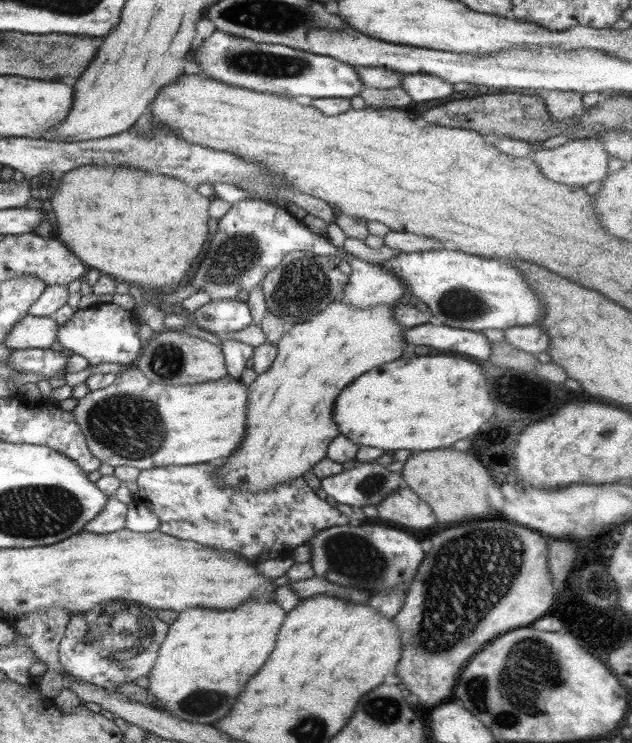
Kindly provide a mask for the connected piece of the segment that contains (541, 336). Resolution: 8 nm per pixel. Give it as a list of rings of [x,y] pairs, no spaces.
[[[528,324],[528,326],[512,326],[506,328],[504,338],[512,346],[530,354],[540,354],[550,348],[550,337],[538,325]]]

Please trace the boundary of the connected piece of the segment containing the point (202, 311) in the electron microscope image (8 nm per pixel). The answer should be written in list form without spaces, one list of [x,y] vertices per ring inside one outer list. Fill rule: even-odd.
[[[240,299],[210,301],[194,311],[195,320],[202,330],[217,334],[244,330],[252,324],[252,309]]]

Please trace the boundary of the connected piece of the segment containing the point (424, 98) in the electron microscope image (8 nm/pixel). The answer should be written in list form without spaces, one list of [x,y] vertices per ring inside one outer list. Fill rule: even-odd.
[[[424,72],[403,74],[401,88],[412,98],[414,103],[444,100],[454,92],[453,84]]]

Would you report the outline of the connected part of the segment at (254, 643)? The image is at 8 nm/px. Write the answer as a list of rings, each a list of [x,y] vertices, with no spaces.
[[[248,600],[246,604],[242,604],[242,608],[228,612],[216,612],[204,608],[182,610],[178,620],[170,626],[168,636],[158,651],[154,667],[148,673],[147,690],[156,698],[156,702],[160,702],[150,705],[156,705],[168,715],[185,722],[212,724],[214,720],[220,720],[230,712],[234,700],[244,690],[246,682],[268,660],[270,652],[274,650],[282,622],[284,622],[284,610],[278,604],[258,602],[258,600]]]

